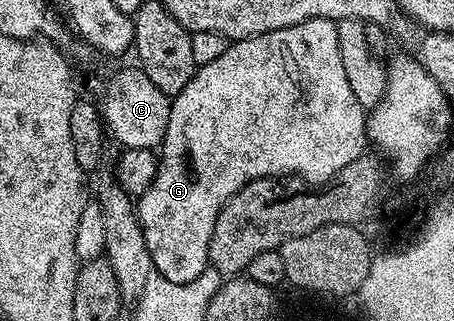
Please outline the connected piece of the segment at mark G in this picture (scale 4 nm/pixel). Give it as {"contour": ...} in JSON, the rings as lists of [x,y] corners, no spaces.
{"contour":[[[307,19],[286,29],[229,42],[226,53],[222,53],[222,57],[210,61],[210,65],[196,68],[195,77],[186,85],[186,89],[182,89],[174,96],[171,105],[168,128],[164,134],[164,141],[158,148],[156,176],[150,189],[146,189],[138,196],[136,218],[140,221],[141,230],[144,231],[146,249],[152,258],[154,271],[172,282],[194,282],[209,267],[208,246],[210,237],[214,233],[216,218],[226,205],[226,201],[230,201],[230,197],[238,193],[238,189],[253,183],[255,179],[277,177],[299,177],[303,182],[313,185],[327,184],[329,179],[336,178],[341,171],[344,171],[346,165],[350,165],[350,161],[365,154],[368,143],[366,109],[358,105],[358,97],[354,97],[354,89],[350,89],[350,80],[346,77],[346,68],[342,65],[342,53],[338,50],[338,29],[335,22],[330,19]]]}

